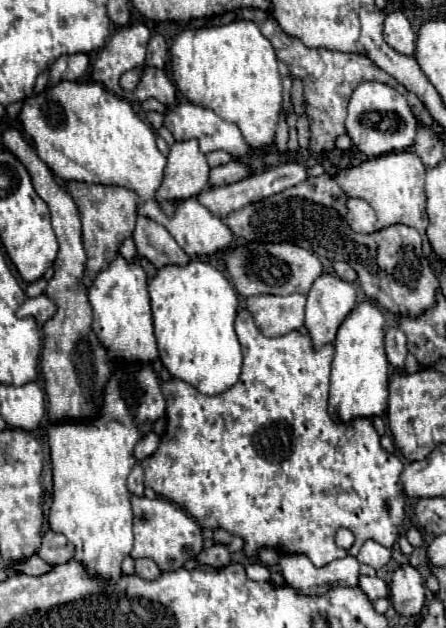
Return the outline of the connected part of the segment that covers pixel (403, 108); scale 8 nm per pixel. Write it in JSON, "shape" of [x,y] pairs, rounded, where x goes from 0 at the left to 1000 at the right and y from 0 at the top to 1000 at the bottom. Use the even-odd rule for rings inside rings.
{"shape":[[[816,131],[794,143],[780,169],[776,210],[812,245],[852,248],[870,242],[915,239],[928,229],[933,204],[937,204],[937,191],[924,182],[910,156],[892,150],[879,137],[852,131]]]}

